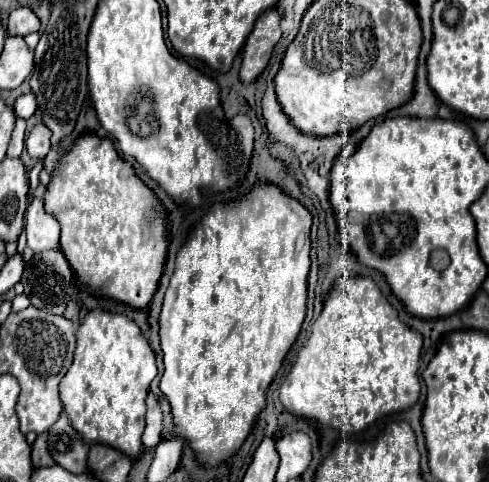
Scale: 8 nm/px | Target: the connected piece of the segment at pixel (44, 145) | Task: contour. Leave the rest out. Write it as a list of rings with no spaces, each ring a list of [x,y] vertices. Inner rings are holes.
[[[37,124],[31,130],[31,134],[27,136],[25,148],[27,148],[31,158],[37,158],[37,160],[45,158],[47,152],[51,150],[51,132],[49,132],[49,128],[45,128],[45,124]]]

